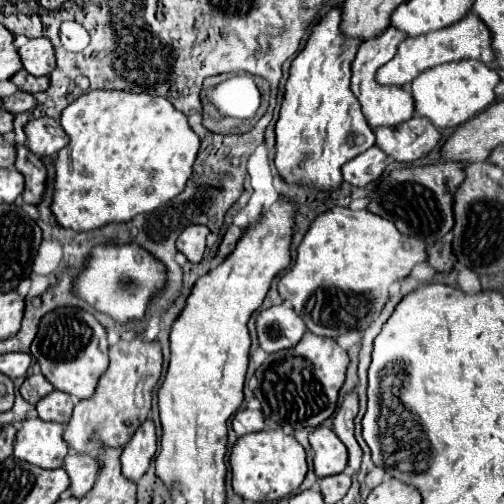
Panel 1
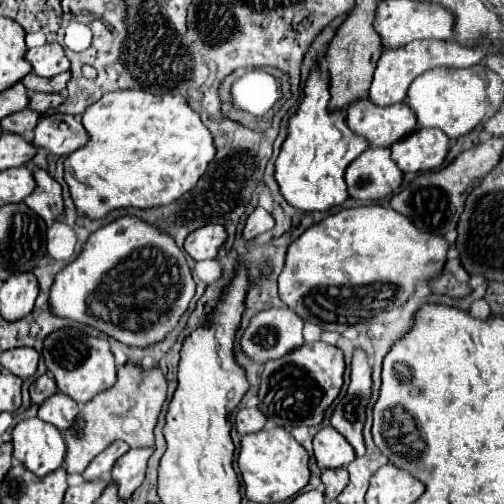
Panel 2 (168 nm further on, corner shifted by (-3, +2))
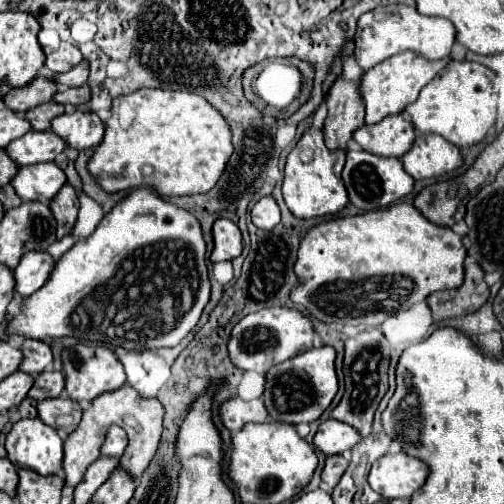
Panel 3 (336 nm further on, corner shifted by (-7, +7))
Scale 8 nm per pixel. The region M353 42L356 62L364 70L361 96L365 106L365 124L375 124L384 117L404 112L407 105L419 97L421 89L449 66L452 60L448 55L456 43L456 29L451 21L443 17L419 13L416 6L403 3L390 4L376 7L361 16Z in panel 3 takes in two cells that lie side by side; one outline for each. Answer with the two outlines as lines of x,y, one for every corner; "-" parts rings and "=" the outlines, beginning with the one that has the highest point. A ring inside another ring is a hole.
390,4
376,7
361,16
353,42
356,62
366,72
388,57
405,50
416,51
422,57
432,60
443,59
451,53
451,47
456,43
456,29
451,21
443,17
419,13
416,6
=
416,51
396,53
364,72
361,80
361,96
365,106
365,124
375,124
384,117
404,112
407,105
419,97
419,92
436,75
443,72
452,61
449,56
432,60

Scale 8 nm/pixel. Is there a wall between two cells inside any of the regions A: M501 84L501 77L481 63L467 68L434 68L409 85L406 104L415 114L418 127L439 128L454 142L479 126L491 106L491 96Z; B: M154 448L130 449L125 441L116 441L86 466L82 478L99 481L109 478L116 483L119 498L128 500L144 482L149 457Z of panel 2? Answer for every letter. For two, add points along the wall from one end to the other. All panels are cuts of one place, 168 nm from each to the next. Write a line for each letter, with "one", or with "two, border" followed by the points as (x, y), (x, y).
A: one
B: two, border (130, 449), (112, 465), (109, 477)

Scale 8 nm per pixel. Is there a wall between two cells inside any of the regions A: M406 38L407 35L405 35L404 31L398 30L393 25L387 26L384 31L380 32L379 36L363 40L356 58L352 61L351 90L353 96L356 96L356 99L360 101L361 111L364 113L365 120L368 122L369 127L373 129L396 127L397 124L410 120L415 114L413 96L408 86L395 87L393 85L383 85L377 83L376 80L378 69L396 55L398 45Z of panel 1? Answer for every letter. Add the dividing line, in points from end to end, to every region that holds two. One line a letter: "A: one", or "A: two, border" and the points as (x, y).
A: one

